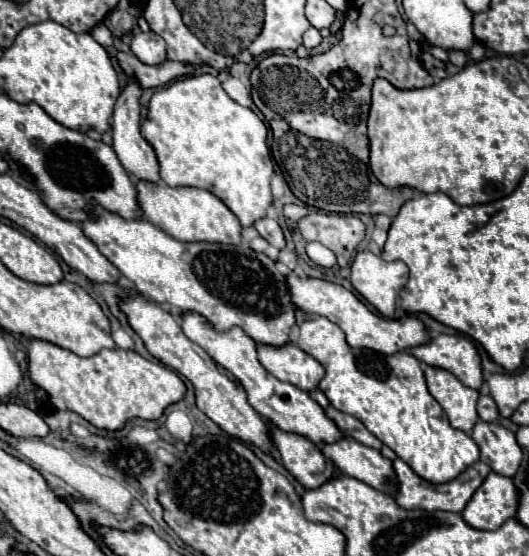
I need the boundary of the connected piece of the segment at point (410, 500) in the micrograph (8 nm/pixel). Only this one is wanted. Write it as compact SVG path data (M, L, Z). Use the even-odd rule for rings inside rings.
M395 459L393 467L395 467L395 473L399 477L399 493L395 495L395 501L403 509L425 509L425 511L437 511L437 509L441 509L441 511L455 511L455 513L461 513L465 509L465 505L469 503L469 499L473 497L473 493L479 489L479 485L485 481L487 473L491 471L487 463L477 461L467 471L463 471L459 477L455 477L453 481L431 483L431 481L421 479L419 475L415 475L415 471L403 459Z

